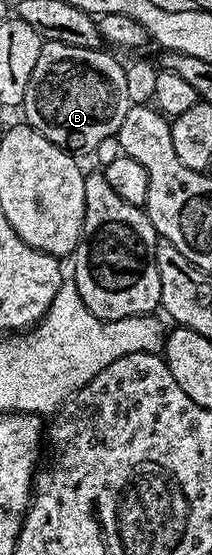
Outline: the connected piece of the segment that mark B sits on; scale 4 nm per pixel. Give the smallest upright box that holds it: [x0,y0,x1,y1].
[23,41,131,155]

